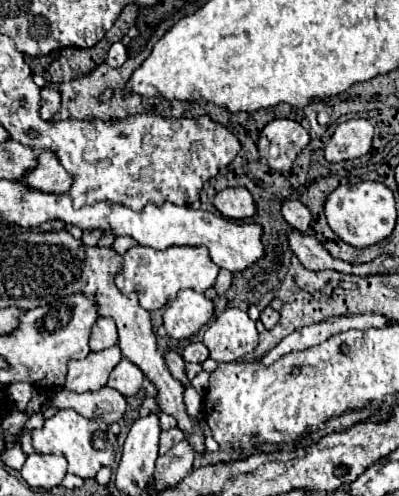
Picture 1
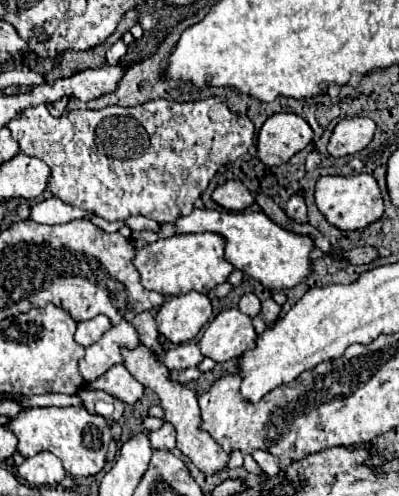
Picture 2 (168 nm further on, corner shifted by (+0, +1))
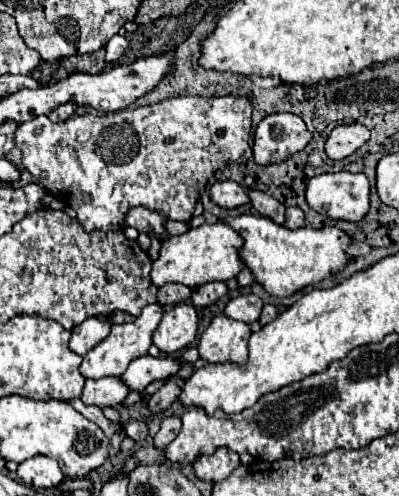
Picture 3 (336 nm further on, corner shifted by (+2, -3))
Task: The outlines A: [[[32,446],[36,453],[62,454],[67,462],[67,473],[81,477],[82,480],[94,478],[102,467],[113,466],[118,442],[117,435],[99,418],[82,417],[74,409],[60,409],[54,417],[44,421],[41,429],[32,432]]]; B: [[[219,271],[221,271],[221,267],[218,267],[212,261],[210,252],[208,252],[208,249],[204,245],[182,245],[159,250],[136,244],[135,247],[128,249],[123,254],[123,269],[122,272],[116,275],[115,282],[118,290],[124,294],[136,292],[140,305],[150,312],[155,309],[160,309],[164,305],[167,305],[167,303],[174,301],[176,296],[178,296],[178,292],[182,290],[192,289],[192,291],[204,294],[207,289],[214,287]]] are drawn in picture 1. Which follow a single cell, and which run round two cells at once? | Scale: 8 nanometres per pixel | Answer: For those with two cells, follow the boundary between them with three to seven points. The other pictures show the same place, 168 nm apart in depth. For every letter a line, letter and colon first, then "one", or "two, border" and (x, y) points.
A: one
B: one

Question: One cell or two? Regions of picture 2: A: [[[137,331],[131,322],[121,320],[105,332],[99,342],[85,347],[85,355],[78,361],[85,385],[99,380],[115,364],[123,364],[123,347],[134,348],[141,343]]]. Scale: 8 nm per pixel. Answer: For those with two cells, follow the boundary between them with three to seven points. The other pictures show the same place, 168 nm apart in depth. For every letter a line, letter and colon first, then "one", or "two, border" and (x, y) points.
A: one

